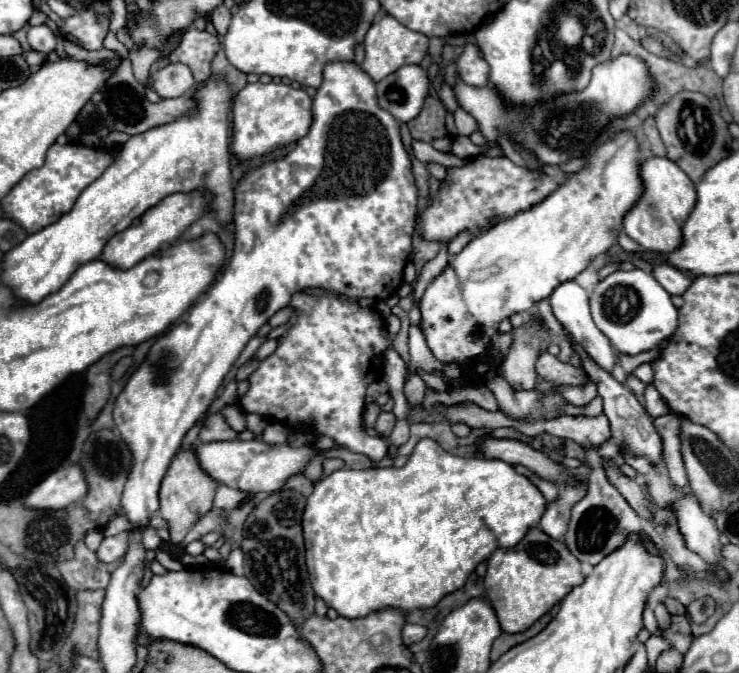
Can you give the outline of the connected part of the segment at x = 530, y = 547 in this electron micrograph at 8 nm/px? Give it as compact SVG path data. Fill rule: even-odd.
M530 528L526 536L512 548L498 548L490 556L488 572L484 576L486 598L494 606L502 630L508 634L528 630L574 586L582 582L584 576L580 574L580 562L576 556L568 552L564 542L550 538L540 528Z

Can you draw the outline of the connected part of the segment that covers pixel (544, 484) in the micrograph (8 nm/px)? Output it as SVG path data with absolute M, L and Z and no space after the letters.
M514 466L514 468L516 468L516 472L518 472L518 474L526 476L532 484L536 484L536 488L544 494L544 498L546 498L548 502L556 500L556 496L558 496L558 486L556 486L556 484L552 484L552 482L548 482L548 480L540 478L540 476L536 476L534 472L530 472L530 470L528 470L528 468L524 468L524 466Z

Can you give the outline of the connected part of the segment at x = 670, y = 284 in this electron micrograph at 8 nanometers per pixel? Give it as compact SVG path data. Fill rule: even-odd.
M656 266L654 268L654 278L662 284L662 288L668 292L668 294L684 294L688 290L688 286L692 284L692 280L682 274L680 270L672 268L672 266Z

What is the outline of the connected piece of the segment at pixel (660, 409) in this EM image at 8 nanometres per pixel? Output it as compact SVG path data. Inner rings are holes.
M648 384L646 386L646 394L644 394L644 408L646 412L652 416L652 418L660 418L660 416L666 416L670 412L670 408L666 406L664 398L658 394L658 390Z

